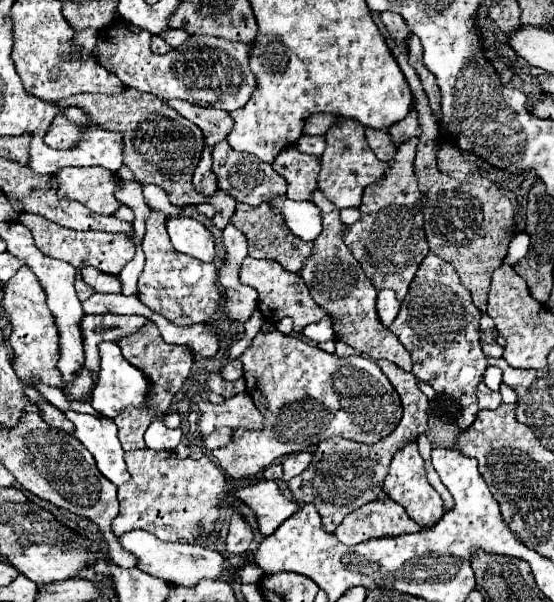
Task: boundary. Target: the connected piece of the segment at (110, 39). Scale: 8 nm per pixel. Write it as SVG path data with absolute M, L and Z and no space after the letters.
M115 19L99 29L97 55L105 69L115 73L123 85L151 91L161 101L185 99L195 105L211 105L215 109L241 109L255 91L255 75L249 69L249 49L237 41L219 37L189 37L183 47L167 55L151 51L151 33L123 19Z

